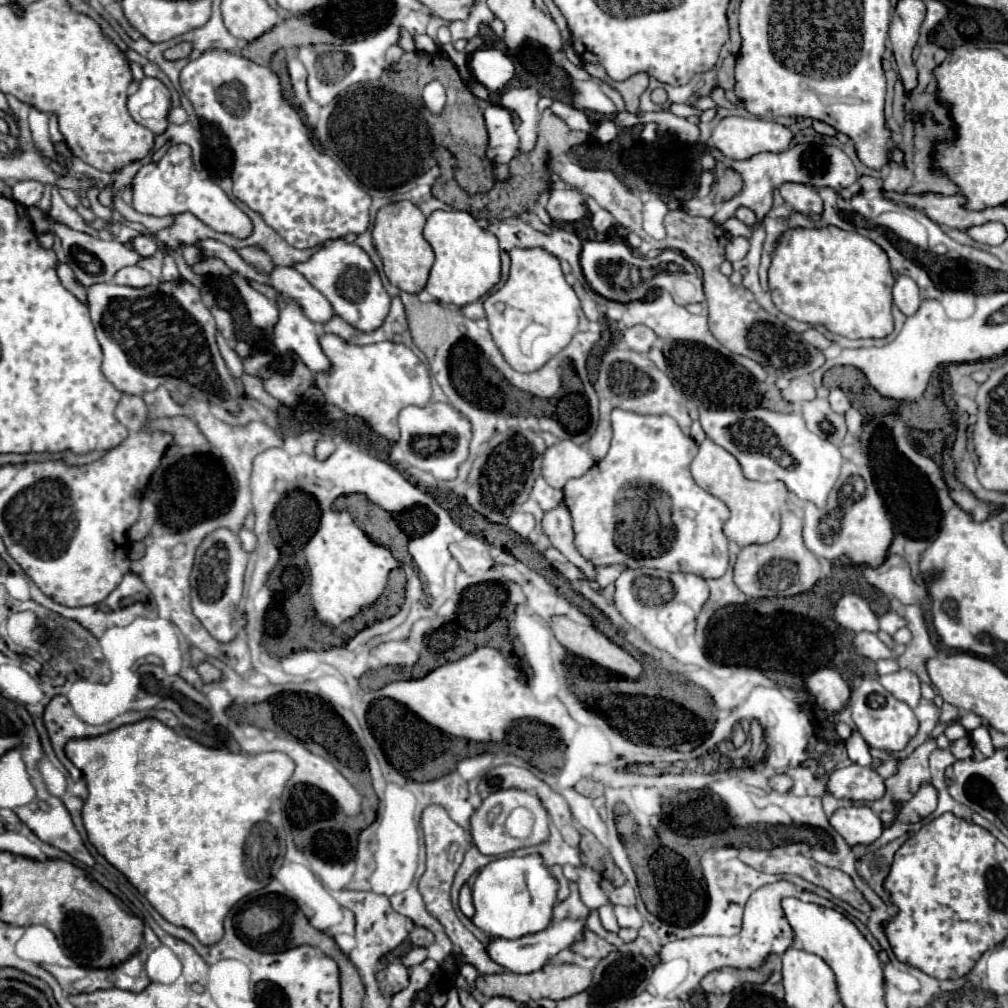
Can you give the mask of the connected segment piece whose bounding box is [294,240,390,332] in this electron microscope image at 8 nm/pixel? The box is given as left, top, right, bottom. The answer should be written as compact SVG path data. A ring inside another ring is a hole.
M344 240L328 242L312 258L308 258L302 264L296 264L294 268L330 300L338 316L342 316L348 324L356 326L358 330L374 330L384 320L384 314L388 314L390 296L384 290L368 254L356 244L348 244Z

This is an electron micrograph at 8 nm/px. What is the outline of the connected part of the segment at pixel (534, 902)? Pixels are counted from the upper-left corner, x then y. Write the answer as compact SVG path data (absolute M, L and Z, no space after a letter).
M538 854L530 856L506 856L484 866L472 886L472 902L476 914L472 916L474 926L492 938L522 938L526 934L536 934L546 930L552 920L552 910L556 904L558 884L550 876L548 866L544 866Z

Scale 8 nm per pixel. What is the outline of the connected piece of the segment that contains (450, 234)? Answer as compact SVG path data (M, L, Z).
M436 210L428 216L424 238L430 242L436 260L430 270L426 290L442 304L466 306L482 298L500 282L500 248L496 236L482 230L468 212Z

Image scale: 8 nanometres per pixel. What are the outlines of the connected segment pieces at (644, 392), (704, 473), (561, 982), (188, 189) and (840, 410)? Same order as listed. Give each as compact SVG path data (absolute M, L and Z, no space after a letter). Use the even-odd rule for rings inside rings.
M610 350L604 354L602 364L600 364L600 374L598 380L594 382L594 388L600 396L600 406L602 406L602 414L600 414L600 426L596 430L596 434L592 436L592 442L588 442L588 450L594 456L594 460L598 462L600 458L604 458L604 454L608 452L612 434L610 434L610 412L614 408L622 408L622 410L630 410L636 414L668 414L672 418L676 418L676 422L680 424L684 434L690 434L690 416L686 410L686 400L684 396L672 386L670 378L660 372L654 362L644 356L644 354L636 354L632 350Z
M708 438L700 444L700 450L692 462L694 482L720 498L730 508L730 518L724 524L724 534L728 540L736 542L740 548L750 544L768 544L780 532L780 514L788 500L788 490L782 482L752 482L742 476L740 464L724 448L716 446Z
M546 964L544 968L530 972L530 974L516 974L516 972L500 972L500 974L486 974L486 976L478 976L476 978L476 988L486 996L508 996L518 1004L526 1004L530 1000L540 1000L540 998L550 998L550 1000L564 1000L570 998L578 992L584 992L592 982L592 972L576 966L576 964Z
M172 144L168 154L164 154L160 162L150 162L148 166L142 166L132 182L132 192L132 206L142 214L176 216L188 210L216 232L230 232L238 238L244 238L252 232L250 218L224 194L224 190L214 182L200 180L192 164L192 150L188 144Z
M830 390L828 402L830 402L830 408L836 414L842 414L844 416L850 410L850 402L848 402L848 398L846 398L846 394L842 390Z

